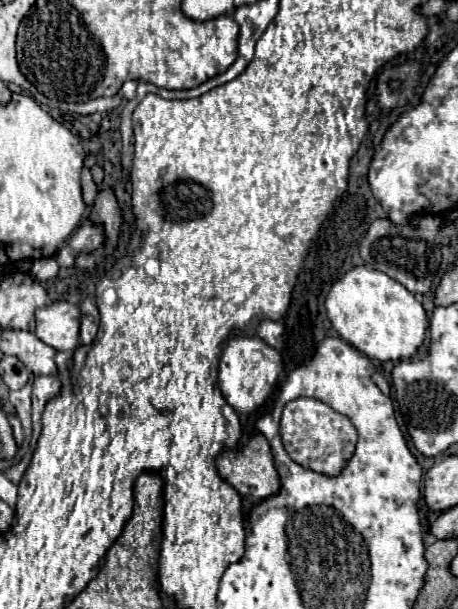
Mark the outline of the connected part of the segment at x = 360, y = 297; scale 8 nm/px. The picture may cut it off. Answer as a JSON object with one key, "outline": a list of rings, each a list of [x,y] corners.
{"outline":[[[360,265],[338,279],[326,297],[332,327],[360,353],[378,361],[412,357],[426,339],[428,317],[414,295],[386,273]]]}

